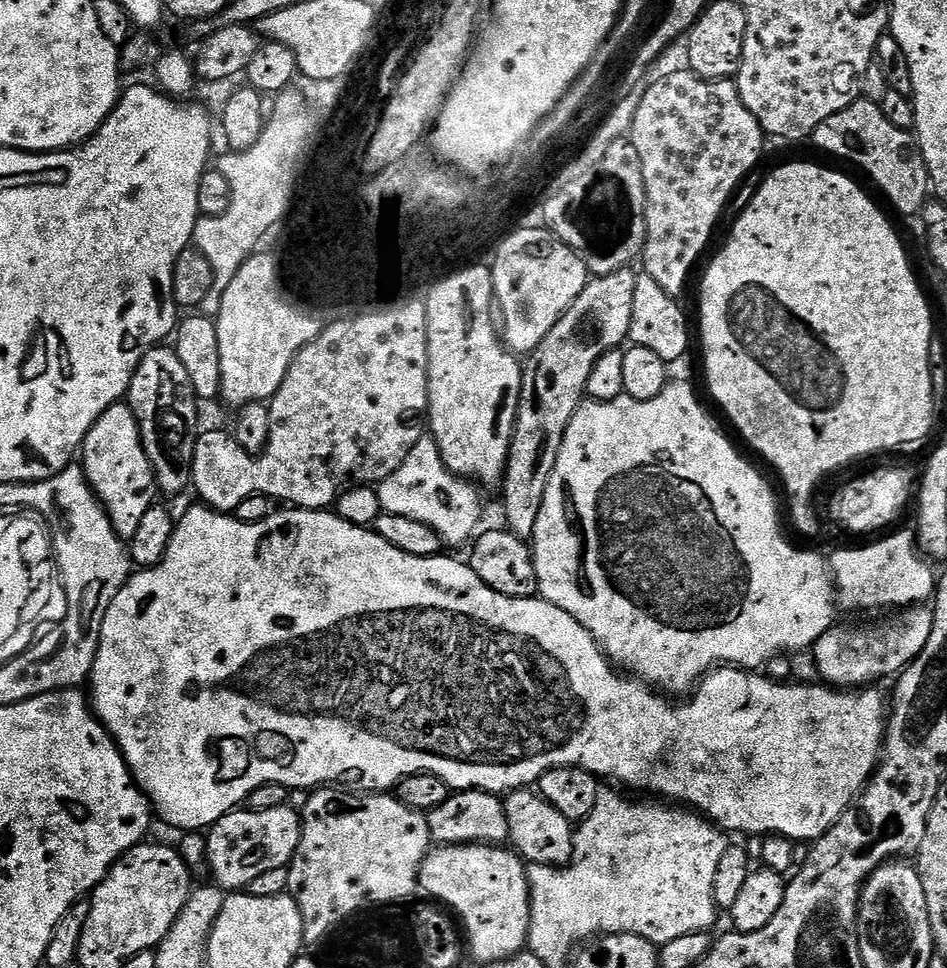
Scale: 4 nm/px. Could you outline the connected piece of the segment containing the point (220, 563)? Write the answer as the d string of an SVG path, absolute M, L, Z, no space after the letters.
M207 506L199 507L190 509L184 517L179 517L176 520L176 529L170 538L170 546L166 550L162 562L156 565L155 568L145 568L129 576L128 582L122 586L122 590L118 590L114 602L110 602L110 610L106 610L106 618L102 622L100 645L96 651L90 677L90 684L96 687L93 692L90 692L92 711L100 719L105 730L111 734L112 739L116 741L116 747L119 748L125 762L128 763L128 769L132 772L132 777L136 780L136 784L142 789L144 795L148 797L155 815L159 819L161 816L170 827L181 828L181 833L196 834L201 830L211 828L226 813L237 811L247 801L248 795L254 790L258 790L258 786L266 786L267 784L277 784L289 790L295 790L295 788L315 790L325 786L343 786L345 789L357 794L388 794L395 789L397 784L403 782L405 776L429 772L438 778L442 778L442 782L446 782L449 789L457 792L477 791L507 794L515 792L517 788L527 788L535 785L552 768L585 768L586 771L597 778L613 776L618 783L625 784L628 788L648 787L650 791L657 792L660 796L665 796L665 798L660 797L665 801L675 802L677 805L687 806L689 809L695 810L699 815L707 818L717 828L728 834L731 834L731 832L745 832L745 837L748 838L767 838L774 835L782 836L785 840L793 842L815 842L834 827L838 822L838 818L847 808L852 807L860 793L868 787L878 767L886 731L886 696L884 700L882 693L875 692L877 690L875 687L868 686L863 690L837 690L835 687L825 686L820 682L781 682L779 679L769 679L768 676L756 670L745 670L735 666L720 666L709 672L700 681L698 687L688 698L692 700L686 701L680 709L676 709L674 705L667 704L664 701L667 699L659 691L653 690L643 680L617 671L612 661L600 649L596 639L577 620L570 618L570 614L566 614L566 610L554 606L550 601L543 598L498 594L493 588L486 586L486 582L482 582L482 578L478 578L478 574L474 574L474 570L465 561L463 564L460 560L451 560L450 557L444 556L445 554L434 556L406 554L402 550L398 550L398 546L390 546L390 542L383 540L371 527L346 522L332 510L284 510L288 512L276 510L262 522L243 524L242 521L236 519L235 515L221 514Z

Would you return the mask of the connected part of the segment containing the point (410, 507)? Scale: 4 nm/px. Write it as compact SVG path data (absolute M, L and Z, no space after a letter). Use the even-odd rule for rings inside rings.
M424 434L418 442L414 442L414 450L406 454L406 462L402 462L402 466L398 466L390 478L379 484L376 493L384 512L398 514L402 518L414 518L414 522L430 526L430 530L438 533L445 545L467 545L481 527L480 496L475 488L473 483L455 476L444 465L436 439L431 434Z

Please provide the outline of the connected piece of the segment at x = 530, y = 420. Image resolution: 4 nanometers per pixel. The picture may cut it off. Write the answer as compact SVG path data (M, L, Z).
M631 267L619 268L614 274L589 279L588 284L570 302L570 306L554 322L554 330L542 338L542 342L523 361L524 384L520 387L520 408L516 412L516 429L512 431L512 445L508 451L508 464L504 467L504 520L507 531L519 540L531 541L538 514L550 482L550 474L558 462L558 450L562 446L564 432L570 426L574 414L579 410L588 391L590 370L602 358L602 354L621 347L623 340L629 339L630 318L634 310L634 286L637 273Z

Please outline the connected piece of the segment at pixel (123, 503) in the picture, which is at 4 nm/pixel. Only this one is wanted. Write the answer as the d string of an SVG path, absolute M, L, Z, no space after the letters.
M112 404L102 413L98 422L94 422L94 426L86 434L82 445L83 456L82 467L88 484L103 504L120 539L130 542L138 531L146 510L150 510L158 500L156 475L150 466L150 458L146 458L131 404Z

